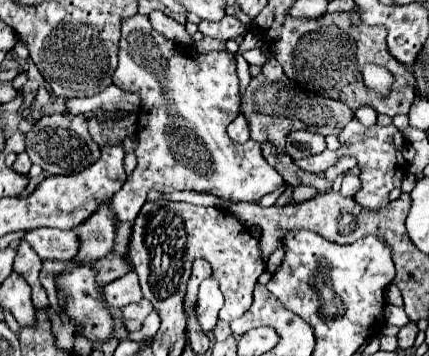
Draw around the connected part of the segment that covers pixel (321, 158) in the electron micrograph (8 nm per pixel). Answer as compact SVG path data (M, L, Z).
M353 119L343 133L339 135L339 139L345 143L339 151L329 151L325 149L319 155L307 157L307 159L295 159L295 165L299 169L305 169L309 173L315 171L325 171L329 165L333 165L341 155L353 155L359 163L361 169L361 191L355 195L355 201L359 205L363 205L365 209L381 209L389 203L389 191L395 187L401 187L401 181L405 177L405 159L403 159L403 149L405 149L405 139L401 135L401 131L395 125L389 127L381 127L381 125L373 125L371 129L365 129L357 119Z

